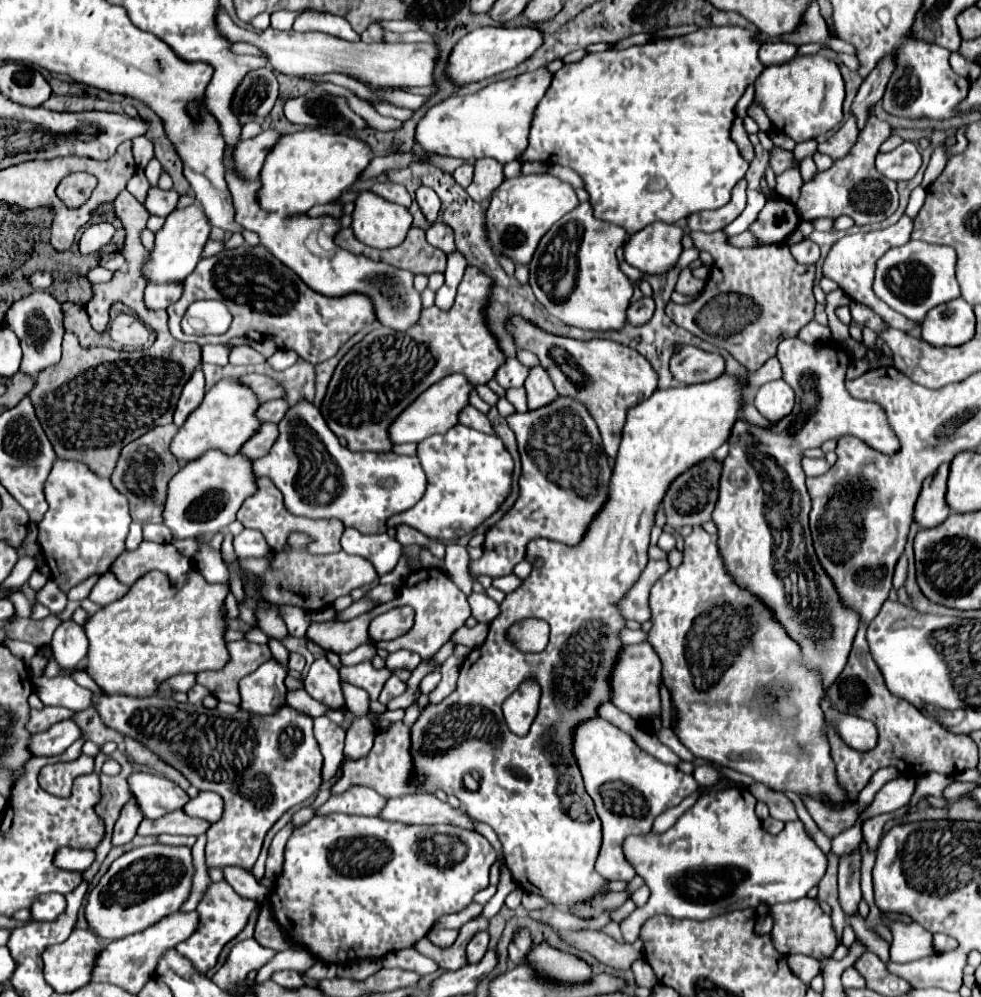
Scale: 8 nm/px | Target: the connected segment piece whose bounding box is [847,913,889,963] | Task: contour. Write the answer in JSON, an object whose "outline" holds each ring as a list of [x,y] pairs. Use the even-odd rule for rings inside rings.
{"outline":[[[853,913],[853,915],[847,915],[847,923],[855,929],[855,937],[857,941],[867,949],[867,951],[873,951],[881,957],[881,961],[889,961],[889,943],[877,935],[873,929],[867,927],[865,919],[859,915],[859,913]]]}

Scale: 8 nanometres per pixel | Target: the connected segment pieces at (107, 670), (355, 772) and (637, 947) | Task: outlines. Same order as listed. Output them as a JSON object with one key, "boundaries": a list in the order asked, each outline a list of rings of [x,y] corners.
{"boundaries":[[[[195,569],[185,577],[181,585],[175,587],[169,585],[167,575],[161,571],[145,573],[121,599],[101,607],[85,621],[83,629],[89,639],[85,671],[93,677],[105,695],[153,697],[159,693],[159,685],[173,675],[221,669],[229,659],[223,641],[225,619],[221,615],[221,603],[225,601],[227,591],[227,585],[207,583]]],[[[393,727],[393,729],[377,733],[375,743],[365,757],[359,757],[359,759],[345,757],[343,759],[341,777],[331,787],[331,795],[341,795],[341,793],[349,791],[351,787],[359,785],[359,787],[369,787],[387,799],[401,797],[401,795],[415,791],[409,787],[411,773],[413,773],[413,763],[411,763],[411,755],[409,755],[409,729],[407,727],[397,727],[397,729]]],[[[577,931],[577,933],[563,935],[563,937],[567,943],[575,945],[577,949],[589,951],[601,963],[605,963],[613,969],[619,969],[619,971],[629,969],[631,963],[643,955],[641,941],[617,943],[615,939],[611,939],[609,935],[605,935],[601,931]]]]}

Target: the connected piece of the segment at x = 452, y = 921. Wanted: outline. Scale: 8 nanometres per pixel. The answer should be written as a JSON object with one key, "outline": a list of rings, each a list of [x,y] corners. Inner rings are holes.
{"outline":[[[467,907],[459,913],[451,913],[451,915],[443,915],[441,919],[437,919],[435,929],[461,929],[467,921],[471,921],[473,917],[477,917],[481,913],[483,907]]]}

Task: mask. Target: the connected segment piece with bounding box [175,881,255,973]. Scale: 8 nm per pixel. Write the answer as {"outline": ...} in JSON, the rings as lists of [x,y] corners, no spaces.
{"outline":[[[227,881],[211,883],[207,887],[207,891],[203,893],[199,905],[197,905],[197,913],[199,913],[197,929],[193,931],[193,935],[189,939],[179,943],[175,947],[175,951],[179,955],[187,957],[199,973],[207,973],[211,967],[215,967],[223,945],[229,943],[237,933],[241,933],[241,929],[245,927],[253,907],[255,907],[253,899],[247,899],[247,897],[241,897],[239,893],[235,893],[235,889]]]}

